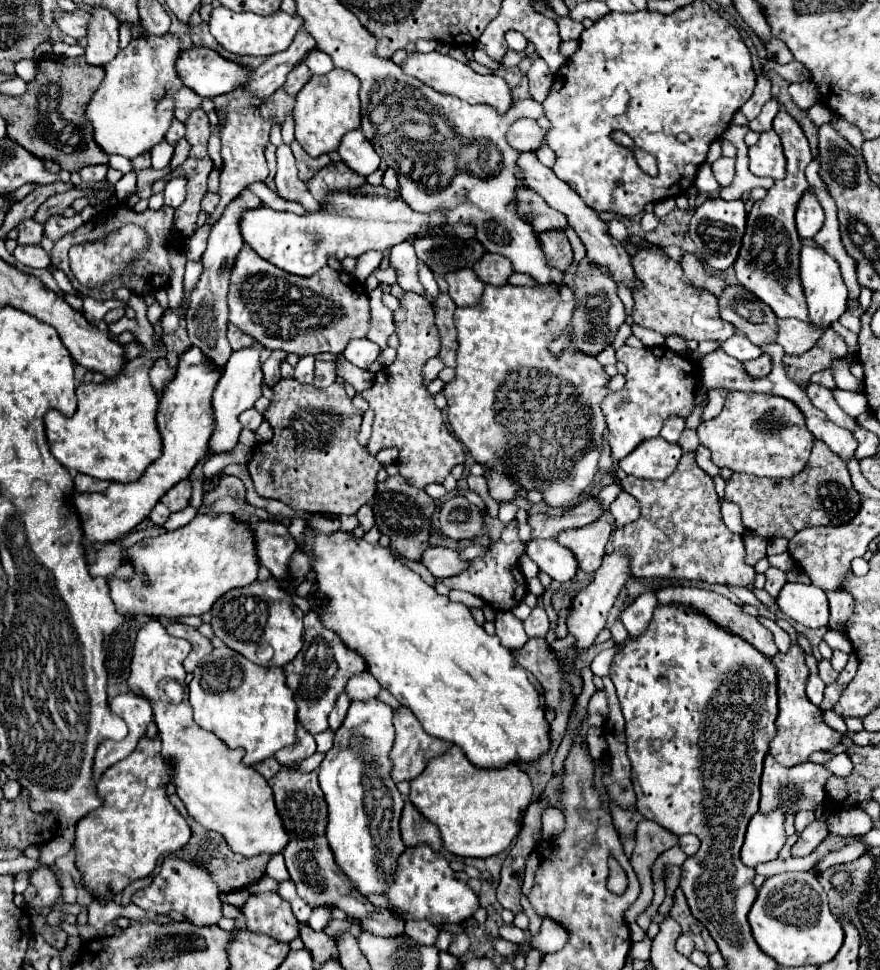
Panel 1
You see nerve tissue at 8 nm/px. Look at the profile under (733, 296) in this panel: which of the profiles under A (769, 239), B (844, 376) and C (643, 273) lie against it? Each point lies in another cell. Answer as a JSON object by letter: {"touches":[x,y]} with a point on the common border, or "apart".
{"A":{"touches":[759,299]},"B":"apart","C":{"touches":[722,318]}}

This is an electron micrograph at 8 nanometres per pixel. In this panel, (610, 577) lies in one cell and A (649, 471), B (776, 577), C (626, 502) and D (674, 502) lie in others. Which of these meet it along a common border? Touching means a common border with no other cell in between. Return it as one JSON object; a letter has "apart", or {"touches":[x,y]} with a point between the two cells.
{"A":"apart","B":"apart","C":"apart","D":{"touches":[626,557]}}

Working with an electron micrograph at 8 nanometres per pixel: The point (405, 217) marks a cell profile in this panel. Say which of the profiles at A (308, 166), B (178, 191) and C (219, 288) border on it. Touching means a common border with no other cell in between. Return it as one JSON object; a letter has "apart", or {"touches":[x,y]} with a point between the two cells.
{"A":"apart","B":"apart","C":{"touches":[240,217]}}

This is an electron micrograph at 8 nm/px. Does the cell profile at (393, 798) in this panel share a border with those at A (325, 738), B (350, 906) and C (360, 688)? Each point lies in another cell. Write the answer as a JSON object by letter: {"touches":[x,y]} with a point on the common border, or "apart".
{"A":{"touches":[333,742]},"B":{"touches":[341,869]},"C":{"touches":[364,700]}}

